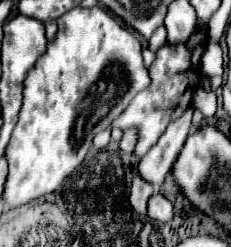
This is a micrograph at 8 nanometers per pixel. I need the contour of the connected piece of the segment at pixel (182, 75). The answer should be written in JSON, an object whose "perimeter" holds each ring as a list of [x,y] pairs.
{"perimeter":[[[198,22],[196,30],[188,38],[188,42],[178,44],[174,48],[170,48],[168,44],[162,46],[156,52],[154,64],[150,66],[152,86],[135,96],[130,106],[113,121],[111,128],[118,127],[123,131],[133,127],[139,129],[139,140],[134,149],[134,154],[138,159],[141,159],[154,145],[154,142],[162,136],[166,126],[172,120],[180,118],[184,114],[184,110],[192,104],[192,94],[198,88],[198,80],[200,80],[200,58],[204,54],[204,46],[206,46],[206,38],[208,38],[206,30],[208,30],[206,24]]]}

